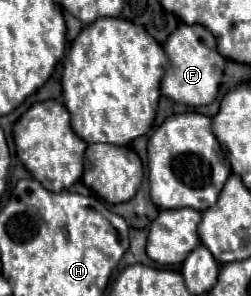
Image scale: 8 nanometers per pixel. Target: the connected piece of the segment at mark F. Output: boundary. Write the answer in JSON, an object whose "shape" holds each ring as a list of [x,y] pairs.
{"shape":[[[182,23],[166,39],[164,51],[170,59],[170,65],[162,79],[162,95],[176,103],[188,105],[188,107],[210,105],[218,95],[218,87],[222,81],[224,63],[226,63],[226,59],[216,51],[214,35],[202,25],[184,25]]]}

